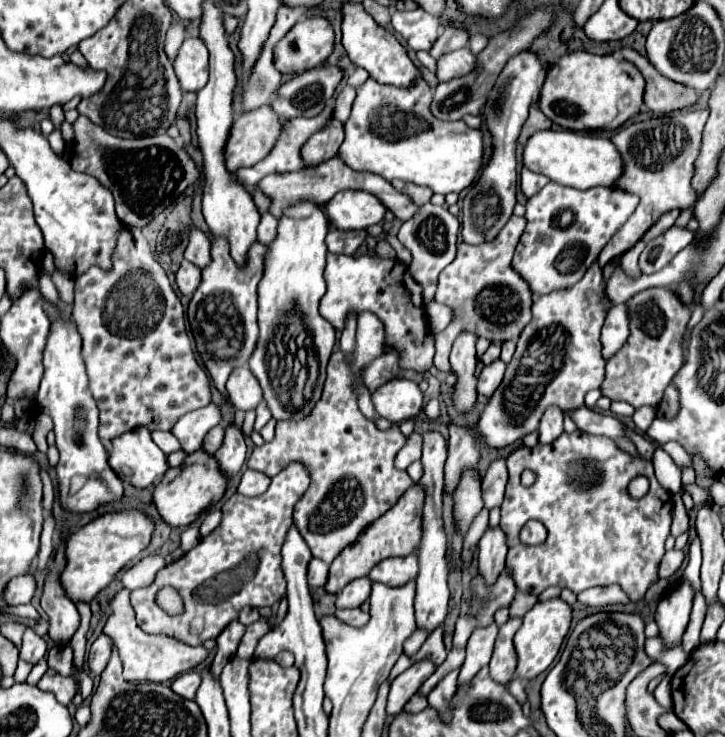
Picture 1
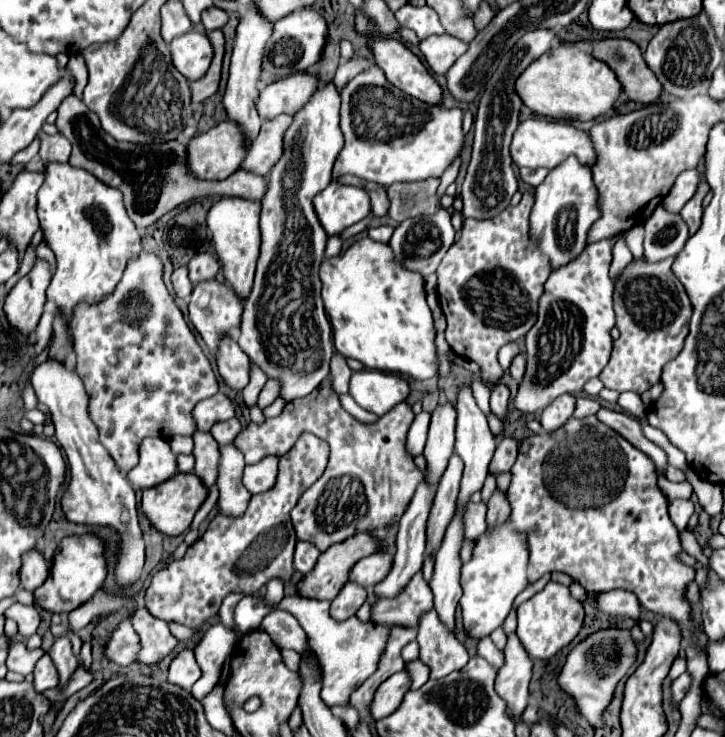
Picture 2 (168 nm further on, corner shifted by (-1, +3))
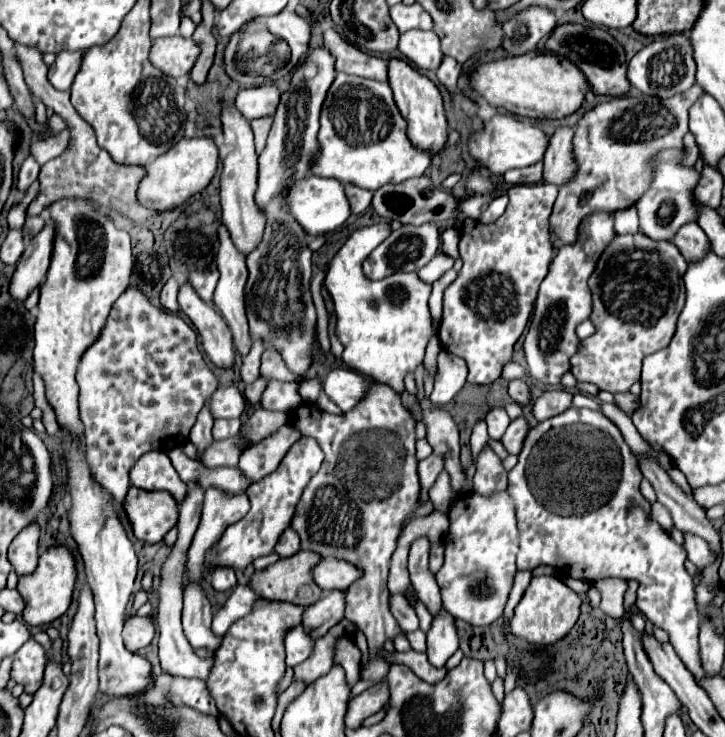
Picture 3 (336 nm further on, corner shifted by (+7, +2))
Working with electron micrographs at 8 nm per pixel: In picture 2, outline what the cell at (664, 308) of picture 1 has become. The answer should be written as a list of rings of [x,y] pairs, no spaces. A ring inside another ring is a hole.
[[[635,259],[631,267],[627,267],[625,273],[615,281],[613,301],[621,337],[613,343],[611,359],[599,375],[607,389],[617,393],[635,391],[641,395],[651,385],[659,383],[663,367],[683,349],[689,331],[691,303],[685,287],[671,273],[671,263],[673,259],[663,259],[659,263]]]

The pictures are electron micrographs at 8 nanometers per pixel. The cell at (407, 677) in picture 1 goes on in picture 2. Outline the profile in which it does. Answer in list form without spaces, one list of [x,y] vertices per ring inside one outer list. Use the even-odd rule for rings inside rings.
[[[407,669],[391,675],[375,691],[375,697],[373,697],[373,703],[371,703],[371,717],[375,721],[379,721],[379,719],[391,715],[401,705],[403,695],[409,691],[409,687],[411,687],[411,677],[409,677]]]

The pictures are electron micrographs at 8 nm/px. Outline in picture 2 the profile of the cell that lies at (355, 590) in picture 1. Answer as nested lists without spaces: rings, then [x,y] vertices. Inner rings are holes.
[[[345,583],[341,593],[331,601],[331,617],[337,621],[349,619],[357,613],[357,609],[365,603],[367,599],[367,589],[359,587],[357,583]]]

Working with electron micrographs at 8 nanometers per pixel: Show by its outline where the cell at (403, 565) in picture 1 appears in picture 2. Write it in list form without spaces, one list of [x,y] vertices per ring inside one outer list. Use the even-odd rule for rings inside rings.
[[[381,551],[359,559],[349,573],[349,581],[359,583],[367,591],[373,591],[373,587],[387,577],[387,571],[391,571],[391,559],[393,555],[383,555]]]

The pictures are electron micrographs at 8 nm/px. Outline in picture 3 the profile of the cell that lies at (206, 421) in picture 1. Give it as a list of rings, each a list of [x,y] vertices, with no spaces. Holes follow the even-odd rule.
[[[219,386],[211,396],[211,414],[213,418],[239,418],[245,410],[245,396],[237,386],[223,388]]]

